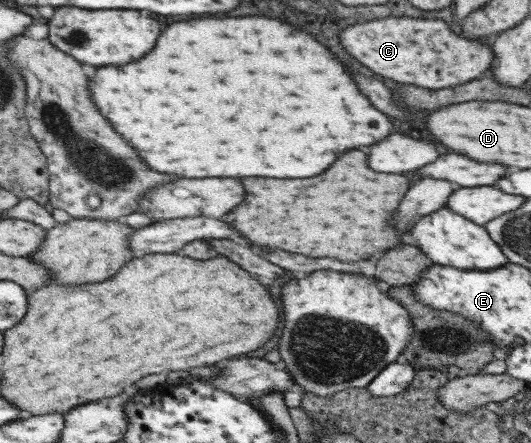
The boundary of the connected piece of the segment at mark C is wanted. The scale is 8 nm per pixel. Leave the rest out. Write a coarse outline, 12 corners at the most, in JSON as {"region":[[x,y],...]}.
{"region":[[441,19],[343,29],[345,51],[397,83],[443,89],[495,61]]}

